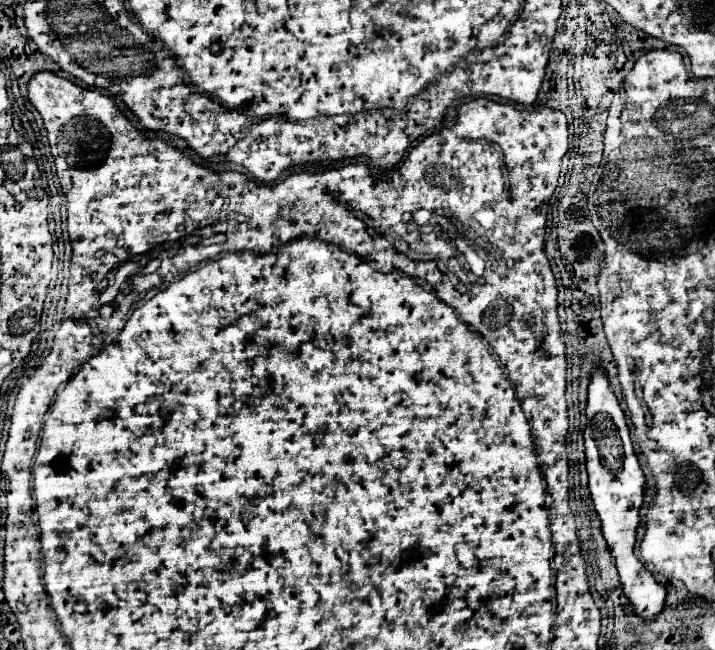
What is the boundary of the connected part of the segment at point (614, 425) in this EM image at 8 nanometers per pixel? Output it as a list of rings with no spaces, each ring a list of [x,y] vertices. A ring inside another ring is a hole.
[[[594,371],[590,387],[588,387],[588,407],[586,407],[588,423],[584,429],[584,443],[586,443],[586,471],[588,471],[588,485],[590,495],[596,507],[596,513],[602,521],[602,533],[608,545],[610,555],[614,557],[620,585],[624,595],[628,597],[634,613],[642,619],[654,619],[664,609],[666,589],[656,583],[652,573],[648,573],[640,561],[634,557],[634,543],[636,543],[636,529],[640,525],[638,509],[644,499],[644,473],[638,465],[636,453],[632,449],[628,425],[624,413],[614,397],[606,373]]]

